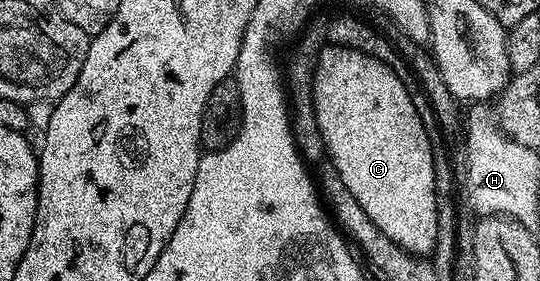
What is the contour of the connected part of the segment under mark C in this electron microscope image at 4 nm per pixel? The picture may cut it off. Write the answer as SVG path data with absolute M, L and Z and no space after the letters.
M341 43L327 44L319 53L318 64L314 67L314 114L316 123L320 127L325 156L328 158L329 164L336 167L340 179L344 179L344 187L348 187L348 191L352 191L352 199L356 199L356 203L360 203L360 207L364 207L364 215L368 215L368 219L372 223L376 223L376 227L380 231L384 231L384 235L388 235L388 239L395 241L399 249L404 249L411 255L433 254L434 246L438 244L438 191L434 188L436 171L432 159L432 143L428 143L428 131L424 127L424 123L420 123L416 103L412 103L412 95L404 87L404 83L396 75L396 71L392 71L390 65L386 65L380 59L367 53L348 49Z

